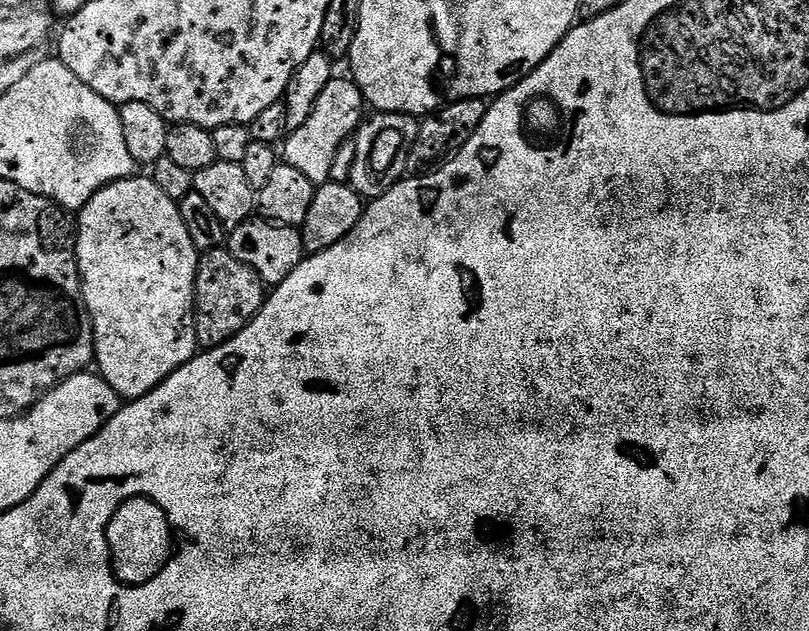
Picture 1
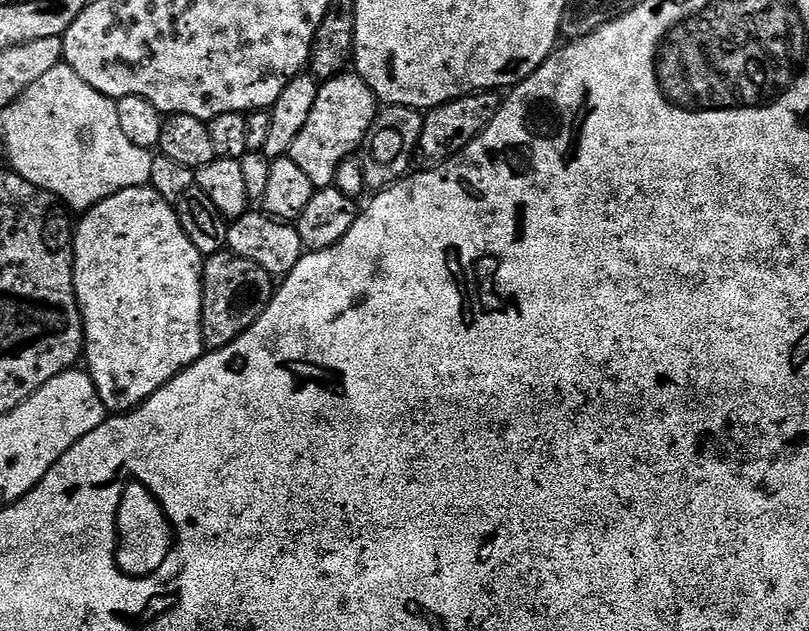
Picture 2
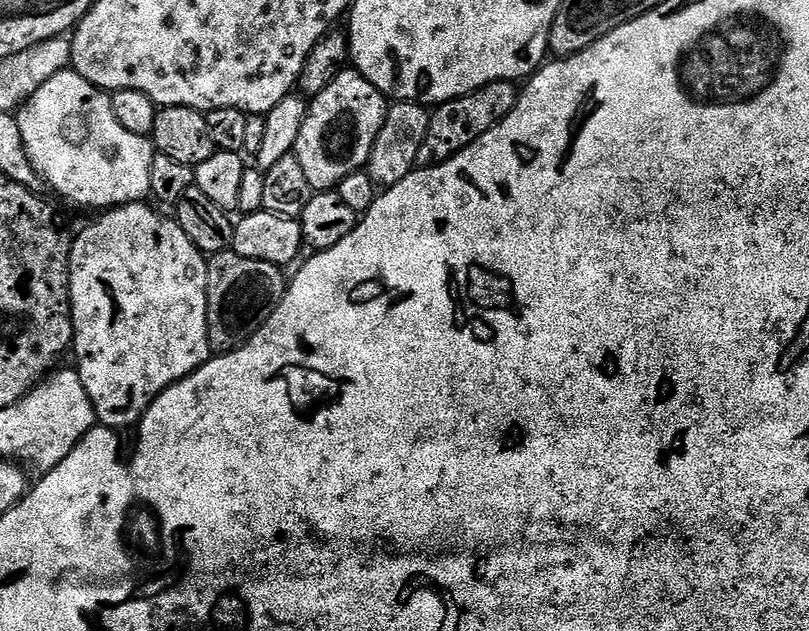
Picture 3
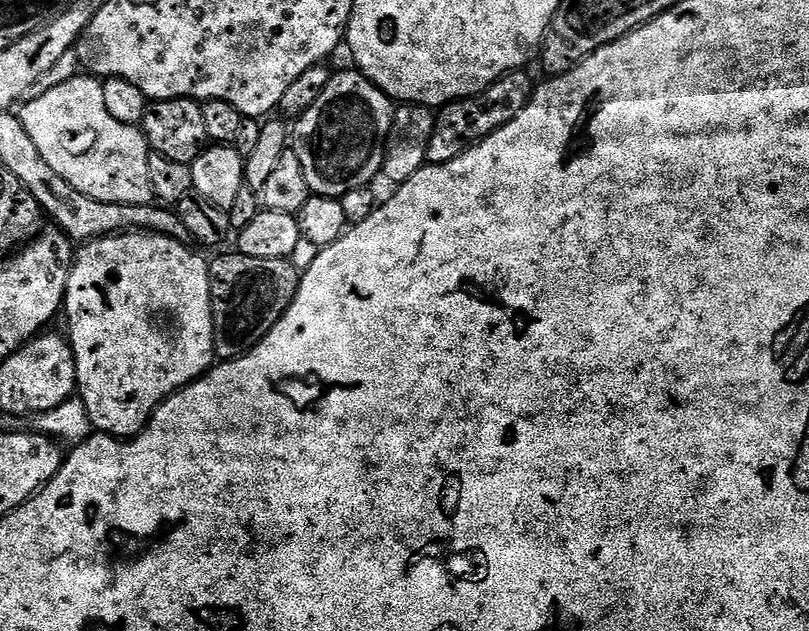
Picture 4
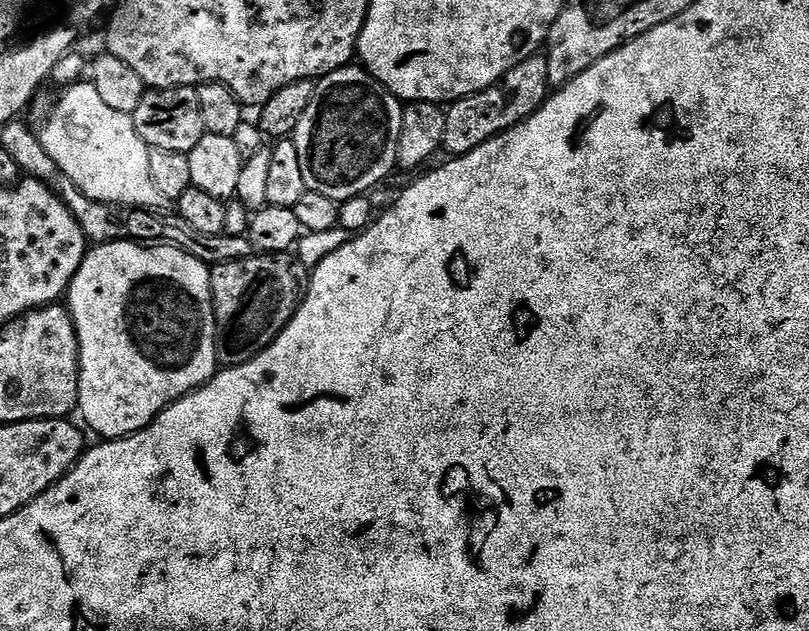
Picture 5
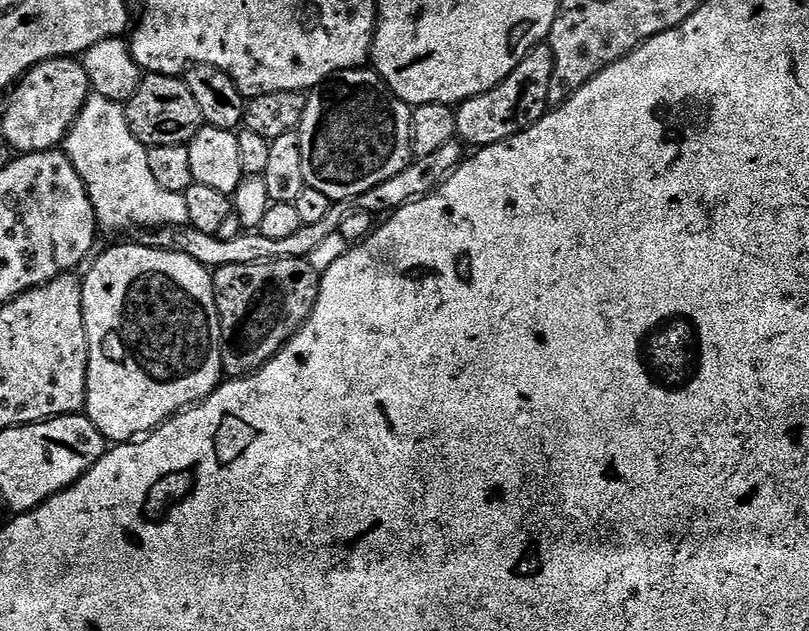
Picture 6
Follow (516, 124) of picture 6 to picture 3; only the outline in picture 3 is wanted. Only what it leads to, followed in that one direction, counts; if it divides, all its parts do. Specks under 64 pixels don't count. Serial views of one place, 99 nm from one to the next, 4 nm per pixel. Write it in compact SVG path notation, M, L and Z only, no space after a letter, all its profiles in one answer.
M499 80L490 82L465 96L448 100L445 104L435 105L428 117L426 138L422 138L422 146L418 146L416 168L430 168L434 164L442 164L478 138L482 138L486 130L500 124L502 118L506 118L506 114L514 110L519 97L520 92L513 81Z

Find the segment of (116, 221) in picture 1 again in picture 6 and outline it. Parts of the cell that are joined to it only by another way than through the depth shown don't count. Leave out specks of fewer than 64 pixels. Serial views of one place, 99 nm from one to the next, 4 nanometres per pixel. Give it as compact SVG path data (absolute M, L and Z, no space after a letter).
M135 242L120 244L117 248L108 248L100 257L91 261L92 269L82 276L82 310L86 326L86 342L88 343L88 377L86 378L86 402L84 412L98 426L105 441L113 445L127 444L137 438L143 438L165 424L186 408L205 400L215 388L220 387L224 376L222 354L220 353L220 319L216 309L216 295L212 285L212 272L204 268L194 258L186 258L186 254L174 254L161 248L147 248Z

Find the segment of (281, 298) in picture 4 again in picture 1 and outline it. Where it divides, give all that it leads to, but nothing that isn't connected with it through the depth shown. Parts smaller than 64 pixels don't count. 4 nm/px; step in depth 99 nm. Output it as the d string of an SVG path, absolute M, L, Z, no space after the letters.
M227 247L203 253L196 271L196 343L201 349L217 348L234 338L260 313L266 299L264 279L246 262L238 262Z

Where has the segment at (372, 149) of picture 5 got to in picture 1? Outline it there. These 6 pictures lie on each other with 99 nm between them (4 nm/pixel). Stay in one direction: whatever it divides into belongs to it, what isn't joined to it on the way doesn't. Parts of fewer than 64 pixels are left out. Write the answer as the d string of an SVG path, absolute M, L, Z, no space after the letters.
M333 78L326 90L318 94L318 102L314 102L310 118L306 118L306 122L302 122L302 126L298 126L298 130L291 132L283 141L283 163L294 166L294 170L299 170L305 178L310 178L314 185L329 183L330 166L334 166L334 154L338 154L338 146L355 137L356 129L360 127L365 116L364 95L356 81L351 78Z

